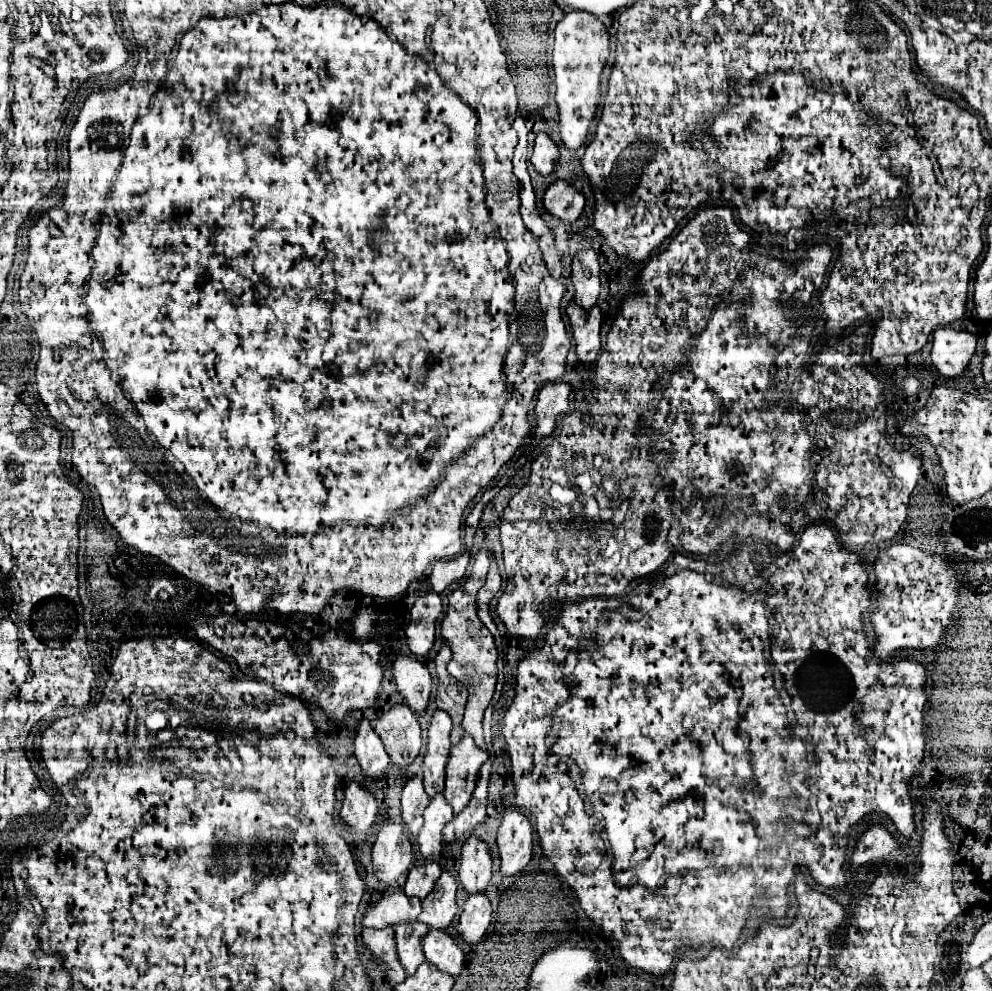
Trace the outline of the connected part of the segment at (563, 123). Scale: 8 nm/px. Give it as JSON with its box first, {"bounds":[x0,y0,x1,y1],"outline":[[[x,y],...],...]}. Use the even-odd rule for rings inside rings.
{"bounds":[552,11,608,149],"outline":[[[572,11],[568,13],[554,29],[552,45],[552,67],[556,75],[556,103],[560,111],[560,135],[566,147],[578,149],[586,141],[586,133],[596,113],[600,73],[608,59],[608,33],[604,23],[586,13]]]}

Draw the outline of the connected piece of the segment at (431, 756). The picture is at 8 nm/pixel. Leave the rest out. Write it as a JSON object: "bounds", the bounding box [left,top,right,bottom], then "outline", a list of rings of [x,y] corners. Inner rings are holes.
{"bounds":[422,709,452,797],"outline":[[[436,709],[432,715],[432,725],[428,729],[428,745],[422,765],[424,787],[430,797],[444,789],[444,767],[450,753],[450,731],[452,731],[450,715],[446,715],[446,711],[442,709]]]}

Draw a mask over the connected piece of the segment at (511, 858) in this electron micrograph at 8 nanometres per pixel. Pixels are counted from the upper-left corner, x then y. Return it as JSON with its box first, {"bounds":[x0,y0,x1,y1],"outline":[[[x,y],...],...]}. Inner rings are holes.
{"bounds":[498,811,532,873],"outline":[[[506,811],[498,827],[498,851],[502,873],[522,871],[532,857],[532,823],[520,811]]]}

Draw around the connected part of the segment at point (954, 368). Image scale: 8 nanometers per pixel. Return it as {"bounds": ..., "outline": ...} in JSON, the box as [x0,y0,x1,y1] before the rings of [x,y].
{"bounds":[931,327,974,378],"outline":[[[941,327],[936,330],[933,337],[931,360],[942,376],[956,378],[966,369],[966,365],[969,365],[974,354],[974,349],[966,349],[967,344],[972,344],[969,338],[968,332],[951,327]]]}

